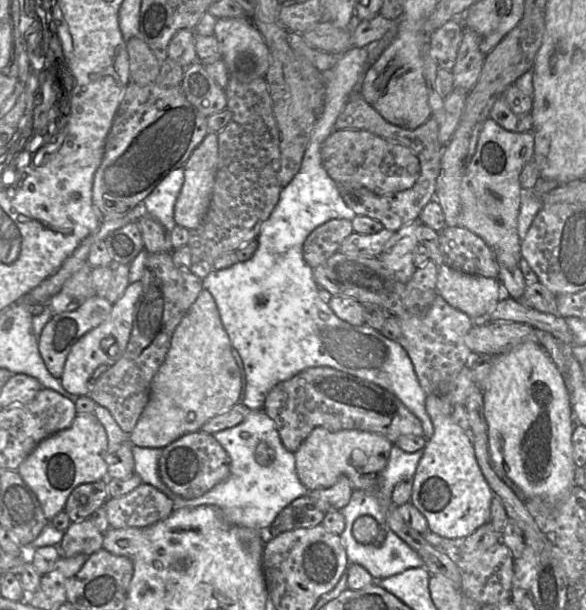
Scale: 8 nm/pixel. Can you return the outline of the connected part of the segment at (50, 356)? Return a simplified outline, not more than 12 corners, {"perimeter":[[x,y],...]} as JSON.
{"perimeter":[[94,295],[52,315],[38,337],[50,374],[60,379],[73,345],[102,324],[113,304]]}

